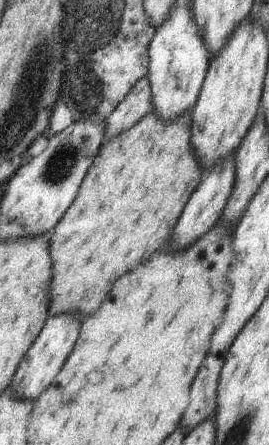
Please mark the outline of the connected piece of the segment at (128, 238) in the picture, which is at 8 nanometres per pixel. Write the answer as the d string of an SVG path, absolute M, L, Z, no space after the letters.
M153 110L131 129L104 142L71 207L49 234L48 248L52 259L49 316L74 314L82 323L97 311L97 307L101 307L105 295L121 275L133 271L139 263L145 263L149 255L167 243L185 205L204 176L190 144L192 121L189 113L166 122Z

